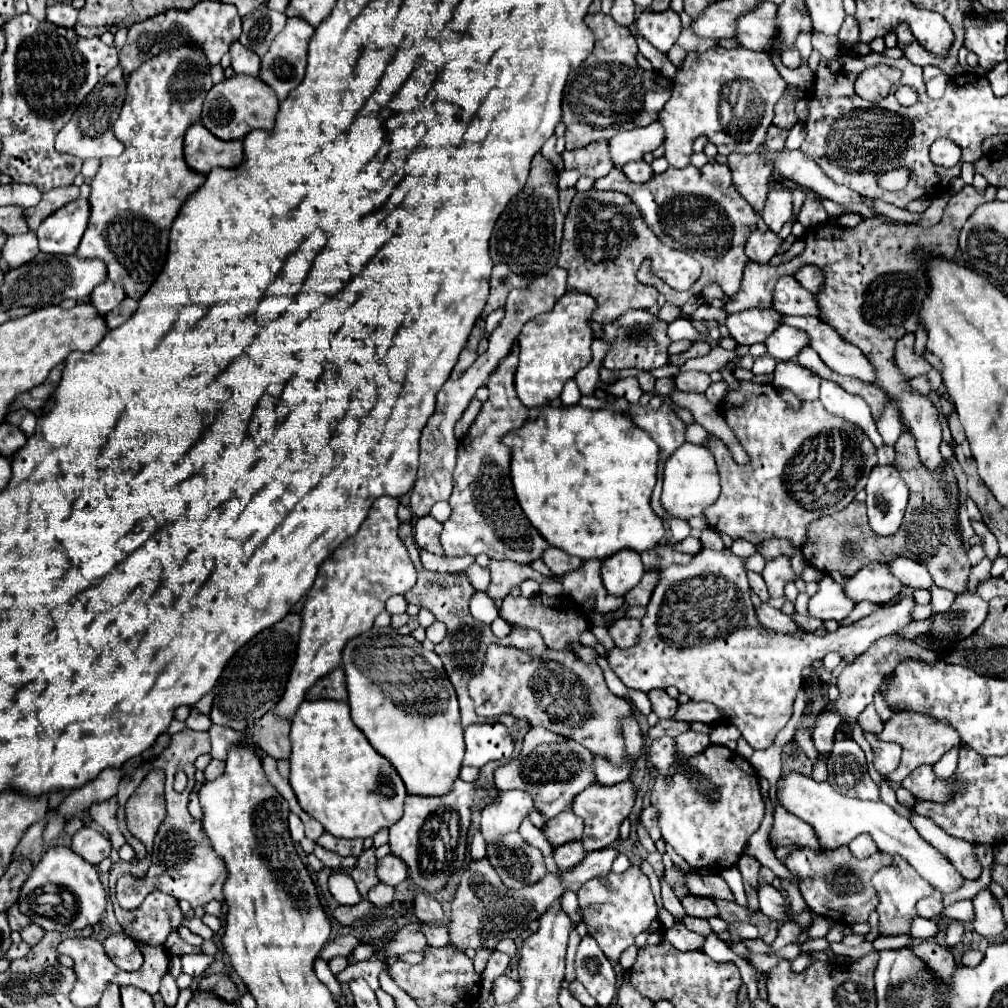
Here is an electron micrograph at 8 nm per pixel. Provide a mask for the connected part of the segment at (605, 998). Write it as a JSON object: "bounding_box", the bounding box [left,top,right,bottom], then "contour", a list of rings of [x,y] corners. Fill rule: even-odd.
{"bounding_box":[574,936,618,1006],"contour":[[[584,936],[574,960],[576,980],[582,982],[598,1006],[610,1006],[618,994],[616,972],[594,938]]]}

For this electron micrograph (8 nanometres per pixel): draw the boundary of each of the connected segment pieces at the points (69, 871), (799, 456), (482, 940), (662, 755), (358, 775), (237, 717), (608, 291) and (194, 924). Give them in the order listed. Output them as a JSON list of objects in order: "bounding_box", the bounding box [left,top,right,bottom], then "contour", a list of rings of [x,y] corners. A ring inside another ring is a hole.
[{"bounding_box":[18,846,108,932],"contour":[[[54,846],[50,848],[42,860],[34,866],[30,878],[24,882],[22,890],[20,890],[20,898],[18,898],[18,906],[24,914],[30,914],[30,916],[36,916],[36,922],[38,926],[42,926],[44,930],[58,930],[58,932],[68,932],[68,930],[82,930],[86,926],[94,926],[98,922],[102,922],[106,918],[106,904],[108,904],[108,896],[106,896],[106,890],[98,878],[98,872],[96,868],[86,862],[82,856],[78,856],[74,850],[70,850],[68,846]],[[44,884],[56,884],[56,886],[62,886],[64,890],[70,890],[72,896],[76,898],[76,904],[78,904],[78,914],[72,918],[72,920],[56,920],[56,918],[48,918],[48,916],[38,916],[34,910],[32,910],[32,902],[30,898],[36,894],[36,890],[40,890]]]},{"bounding_box":[704,380,876,548],"contour":[[[738,380],[738,388],[726,392],[720,404],[720,414],[736,434],[740,446],[750,456],[750,462],[740,466],[734,462],[730,450],[720,438],[710,434],[710,440],[704,444],[716,458],[722,484],[718,500],[704,510],[704,516],[712,528],[728,534],[732,540],[742,538],[752,544],[762,544],[770,538],[786,538],[796,548],[802,548],[808,540],[808,524],[820,516],[844,510],[854,500],[856,492],[864,490],[868,474],[876,466],[876,448],[862,434],[862,430],[850,426],[838,416],[832,416],[820,400],[802,402],[800,412],[796,412],[786,406],[786,402],[778,396],[778,390],[772,384]]]},{"bounding_box":[448,848,618,952],"contour":[[[614,848],[586,852],[584,860],[580,864],[576,864],[574,868],[564,870],[560,874],[546,874],[546,878],[542,878],[542,882],[536,882],[534,886],[526,886],[522,890],[506,888],[502,884],[502,880],[498,878],[496,870],[490,866],[488,858],[470,860],[462,872],[460,886],[452,900],[452,916],[450,916],[450,926],[448,926],[450,946],[460,952],[464,952],[468,948],[472,948],[472,950],[490,948],[492,950],[492,948],[496,948],[496,944],[502,938],[518,940],[520,936],[526,934],[528,922],[538,920],[544,914],[544,910],[548,910],[552,906],[552,902],[556,902],[566,890],[578,892],[580,886],[584,882],[588,882],[590,878],[606,876],[610,872],[610,866],[612,866],[616,854],[618,852]]]},{"bounding_box":[648,736,764,870],"contour":[[[670,736],[652,740],[648,760],[658,770],[650,802],[658,810],[658,826],[666,844],[694,868],[724,870],[736,866],[748,838],[764,818],[764,800],[752,764],[738,752],[718,744],[710,744],[692,758],[680,758]]]},{"bounding_box":[290,700,406,838],"contour":[[[304,700],[290,730],[290,786],[302,806],[326,832],[338,838],[368,838],[402,816],[406,786],[400,774],[354,726],[346,702]]]},{"bounding_box":[210,614,302,730],"contour":[[[288,614],[284,620],[276,622],[272,628],[262,630],[248,644],[244,644],[224,668],[216,688],[214,688],[214,706],[210,718],[214,724],[228,726],[232,730],[244,730],[268,710],[272,710],[286,688],[290,670],[296,660],[296,644],[302,618],[300,614]]]},{"bounding_box":[558,190,702,322],"contour":[[[588,190],[574,196],[564,222],[558,266],[568,272],[568,290],[586,290],[586,294],[596,300],[594,322],[614,322],[614,318],[630,308],[654,306],[654,288],[640,284],[636,278],[646,258],[652,260],[654,274],[674,290],[688,290],[702,272],[690,254],[662,244],[636,210],[632,210],[630,216],[628,206],[632,206],[632,200],[622,192]]]},{"bounding_box":[188,918,214,940],"contour":[[[190,918],[190,922],[188,922],[188,928],[194,932],[194,934],[200,934],[204,940],[208,940],[208,938],[214,938],[214,932],[202,922],[202,920],[198,920],[198,918]]]}]

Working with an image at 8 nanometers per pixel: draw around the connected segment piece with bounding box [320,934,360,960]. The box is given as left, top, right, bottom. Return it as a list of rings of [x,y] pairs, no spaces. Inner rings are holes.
[[[348,934],[348,936],[340,936],[340,938],[332,940],[328,946],[322,948],[320,958],[330,960],[330,958],[334,958],[334,956],[348,956],[358,944],[360,944],[360,940],[358,940],[356,936],[352,936],[352,934]]]

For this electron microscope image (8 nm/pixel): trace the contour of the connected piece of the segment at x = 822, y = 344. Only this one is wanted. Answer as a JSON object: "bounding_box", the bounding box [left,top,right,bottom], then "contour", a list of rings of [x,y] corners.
{"bounding_box":[782,316,874,382],"contour":[[[784,316],[782,324],[804,330],[810,336],[810,348],[838,374],[856,376],[864,382],[874,382],[874,368],[866,356],[852,344],[844,342],[838,332],[814,316]]]}

